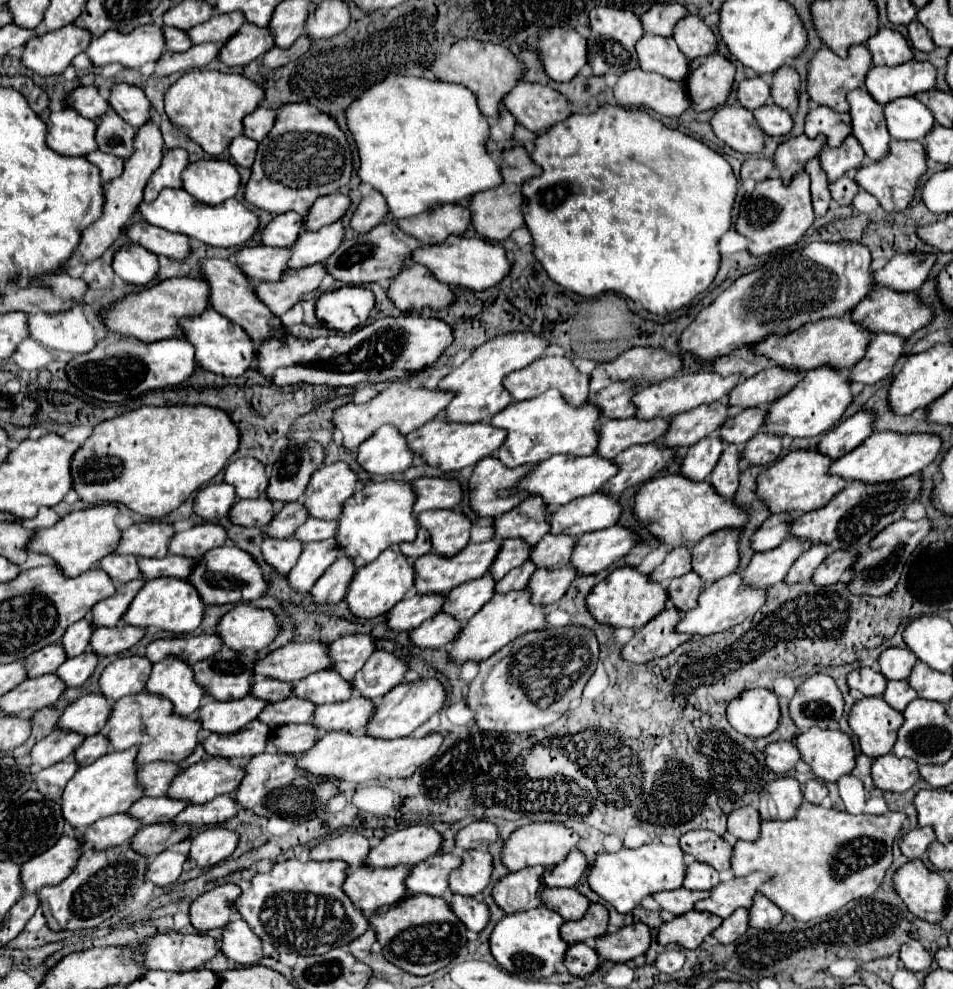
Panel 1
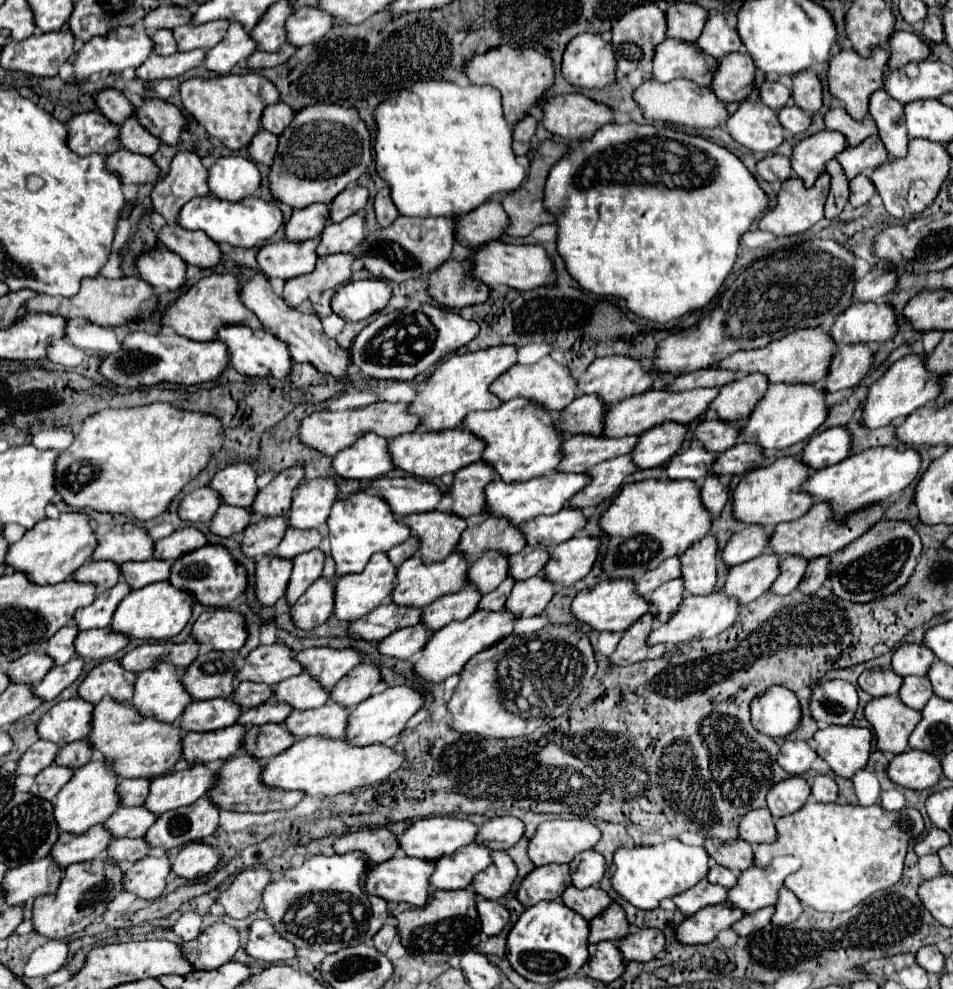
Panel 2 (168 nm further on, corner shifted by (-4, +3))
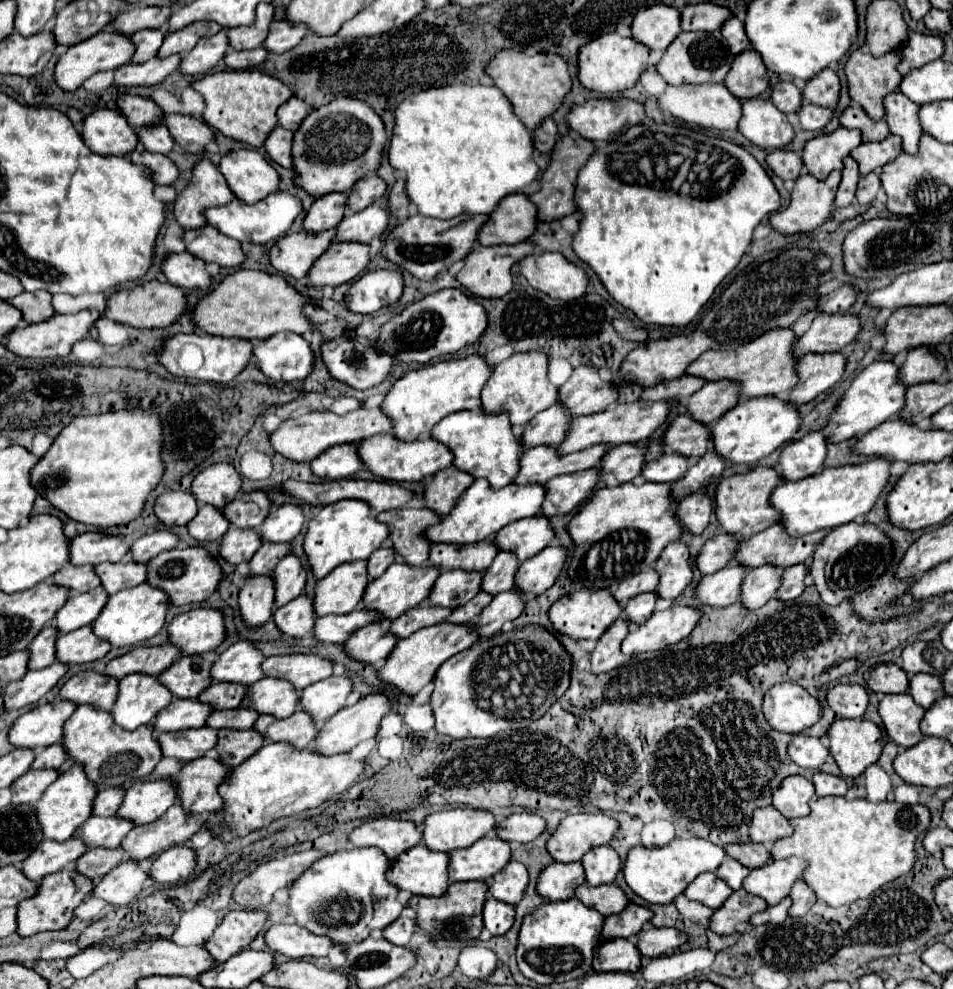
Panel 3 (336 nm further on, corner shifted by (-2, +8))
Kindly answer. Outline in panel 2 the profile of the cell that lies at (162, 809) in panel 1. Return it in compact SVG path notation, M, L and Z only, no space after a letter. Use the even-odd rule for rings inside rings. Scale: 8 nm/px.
M119 807L105 823L103 827L117 839L117 837L143 837L143 833L147 833L147 829L155 823L155 815L151 811L147 811L145 807Z

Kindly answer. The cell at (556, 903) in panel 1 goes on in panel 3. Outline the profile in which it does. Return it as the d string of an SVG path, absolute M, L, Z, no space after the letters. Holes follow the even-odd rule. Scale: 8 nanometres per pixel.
M581 884L575 890L575 898L579 898L585 906L595 908L603 916L619 914L629 904L623 890L617 888L615 884L601 884L601 886Z

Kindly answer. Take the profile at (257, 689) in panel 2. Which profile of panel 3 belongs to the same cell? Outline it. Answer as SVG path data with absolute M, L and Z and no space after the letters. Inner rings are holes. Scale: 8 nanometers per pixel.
M217 682L217 684L213 684L213 688L207 688L199 696L199 700L213 704L217 710L239 708L243 704L243 700L245 700L245 694L247 694L247 686L245 684Z

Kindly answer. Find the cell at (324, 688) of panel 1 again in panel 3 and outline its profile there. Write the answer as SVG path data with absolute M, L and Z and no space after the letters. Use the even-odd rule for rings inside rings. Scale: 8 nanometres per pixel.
M263 678L257 684L249 686L247 692L247 706L261 712L273 714L277 718L287 718L299 708L299 692L283 678Z

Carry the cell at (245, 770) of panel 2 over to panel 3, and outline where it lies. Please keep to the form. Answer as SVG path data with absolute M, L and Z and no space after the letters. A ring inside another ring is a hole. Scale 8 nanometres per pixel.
M209 750L203 758L187 762L179 772L177 782L181 806L187 812L219 812L223 808L223 798L219 796L219 786L229 778L231 766L219 760L218 752Z

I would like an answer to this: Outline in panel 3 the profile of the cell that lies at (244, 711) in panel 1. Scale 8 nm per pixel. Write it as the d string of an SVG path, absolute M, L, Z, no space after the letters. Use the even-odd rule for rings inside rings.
M175 698L165 712L159 712L155 720L155 730L177 732L185 728L203 728L207 718L215 708L211 704L201 704L199 700L181 700Z

